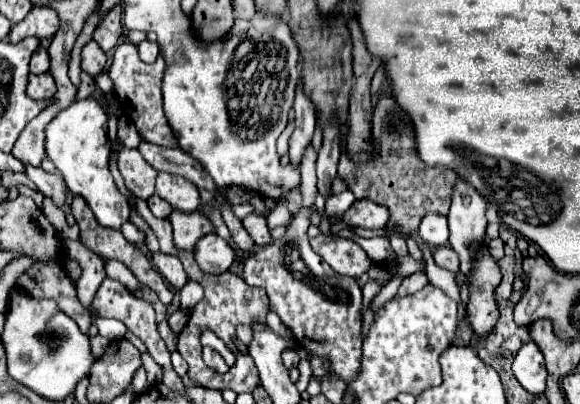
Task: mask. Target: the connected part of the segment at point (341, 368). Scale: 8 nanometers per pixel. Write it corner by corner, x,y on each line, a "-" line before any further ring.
308,147
302,161
302,211
292,219
286,235
254,255
244,259
244,273
248,285
260,285
266,289
270,299
270,309
278,313
282,323
292,331
294,339
314,355
328,357
332,371
350,381
358,375
362,359
362,291
358,281
352,277
336,275
310,247
308,243
308,225
310,225
310,207
316,197
316,151

